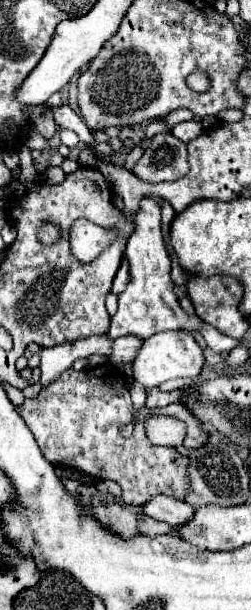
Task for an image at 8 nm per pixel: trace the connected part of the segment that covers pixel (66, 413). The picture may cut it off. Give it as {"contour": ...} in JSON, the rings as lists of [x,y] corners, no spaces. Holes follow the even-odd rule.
{"contour":[[[104,364],[96,370],[86,368],[76,372],[70,368],[62,372],[50,386],[42,388],[38,398],[26,400],[18,412],[32,430],[46,460],[54,466],[66,466],[98,480],[114,480],[122,488],[122,500],[136,506],[144,506],[158,494],[184,500],[188,490],[188,458],[174,448],[154,446],[146,438],[144,420],[148,414],[168,414],[184,420],[188,426],[188,436],[184,440],[186,448],[208,444],[208,434],[202,424],[182,402],[170,404],[162,410],[148,410],[146,406],[134,410],[128,382],[112,364]],[[128,422],[134,424],[134,436],[130,440],[120,436],[120,426]]]}

